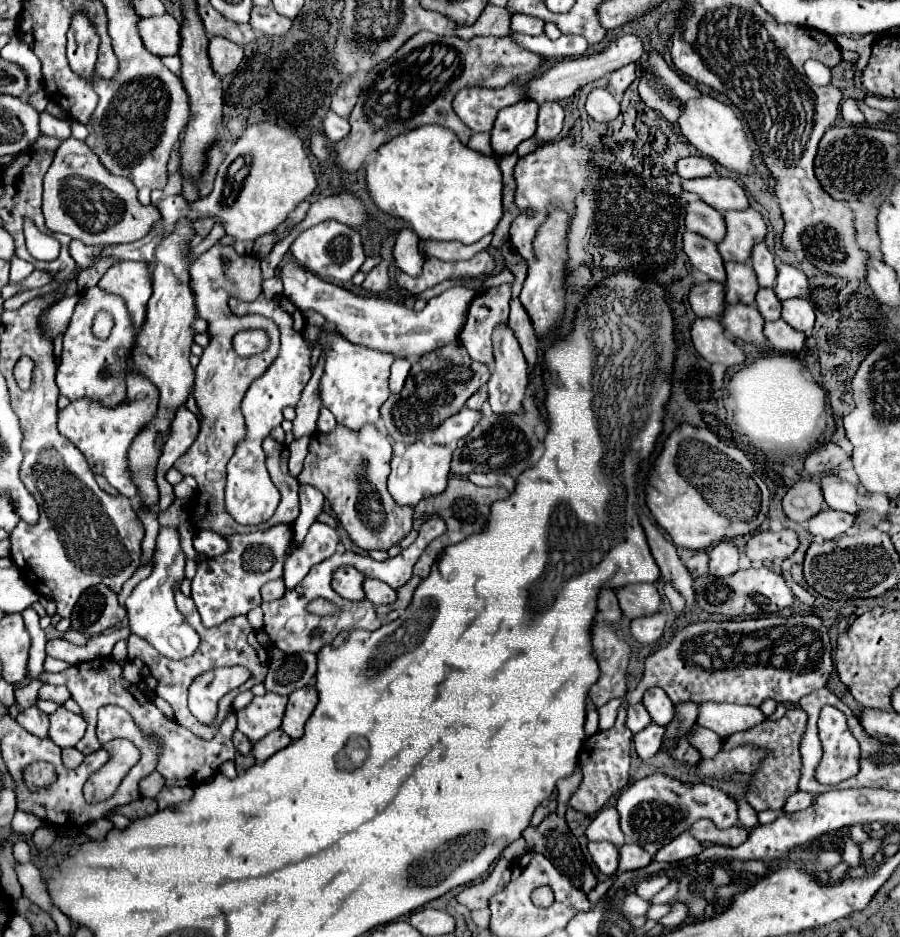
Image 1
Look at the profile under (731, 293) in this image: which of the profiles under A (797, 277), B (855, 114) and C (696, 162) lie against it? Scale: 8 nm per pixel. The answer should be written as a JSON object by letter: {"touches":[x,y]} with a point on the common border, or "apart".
{"A":"apart","B":"apart","C":"apart"}

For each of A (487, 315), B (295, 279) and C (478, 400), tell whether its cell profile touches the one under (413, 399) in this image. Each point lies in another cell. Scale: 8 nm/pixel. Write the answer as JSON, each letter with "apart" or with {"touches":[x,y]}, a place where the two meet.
{"A":{"touches":[470,356]},"B":{"touches":[436,349]},"C":{"touches":[473,393]}}

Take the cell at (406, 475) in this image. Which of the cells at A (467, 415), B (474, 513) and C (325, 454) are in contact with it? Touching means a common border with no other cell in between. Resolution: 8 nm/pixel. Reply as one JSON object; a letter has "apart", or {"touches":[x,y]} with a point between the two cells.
{"A":{"touches":[442,445]},"B":{"touches":[434,495]},"C":{"touches":[388,490]}}

